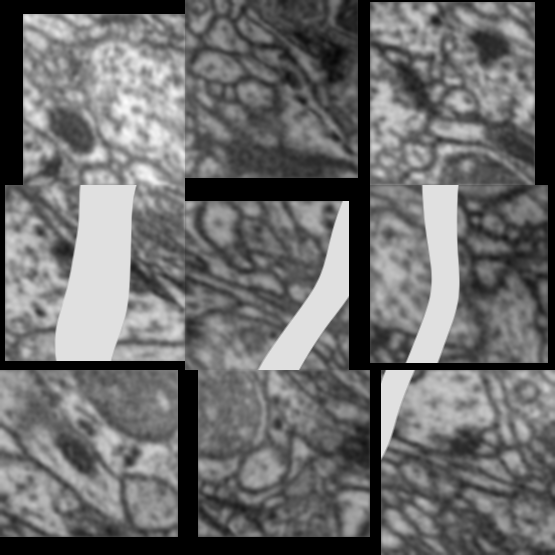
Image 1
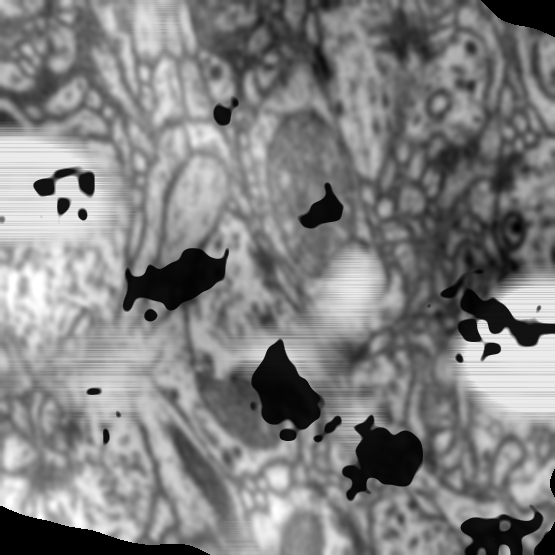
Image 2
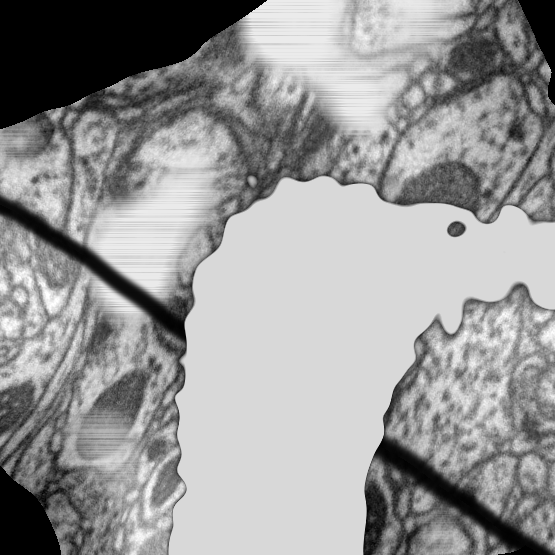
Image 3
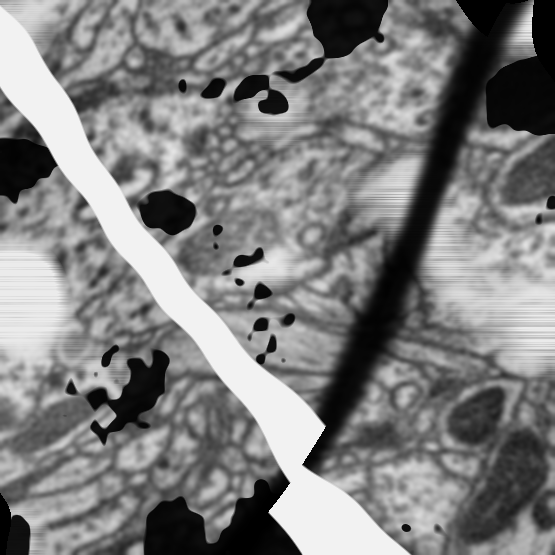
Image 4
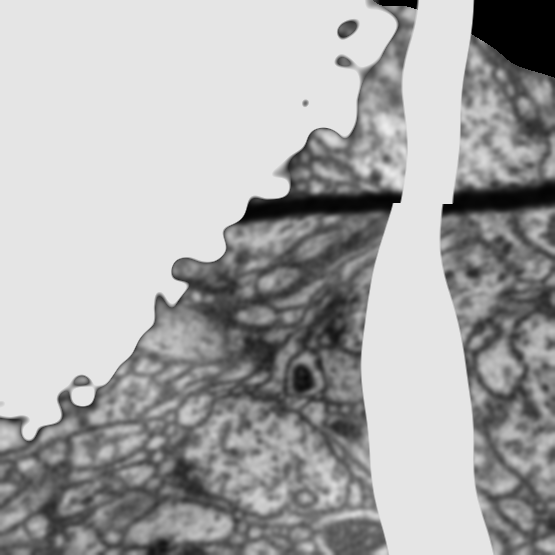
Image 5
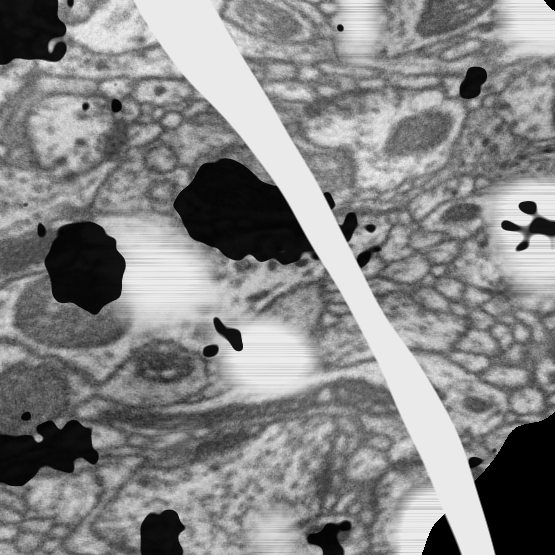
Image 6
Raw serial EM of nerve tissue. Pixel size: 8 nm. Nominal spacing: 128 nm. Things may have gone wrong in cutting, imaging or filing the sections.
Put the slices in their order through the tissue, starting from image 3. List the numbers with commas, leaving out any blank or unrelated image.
3, 6, 1, 2, 4, 5

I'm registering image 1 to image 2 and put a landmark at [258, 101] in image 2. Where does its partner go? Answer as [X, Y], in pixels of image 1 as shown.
[239, 486]

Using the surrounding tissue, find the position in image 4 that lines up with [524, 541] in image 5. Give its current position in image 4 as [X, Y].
[529, 386]

